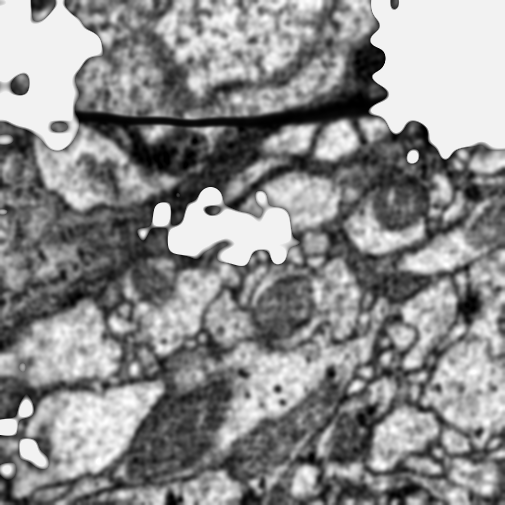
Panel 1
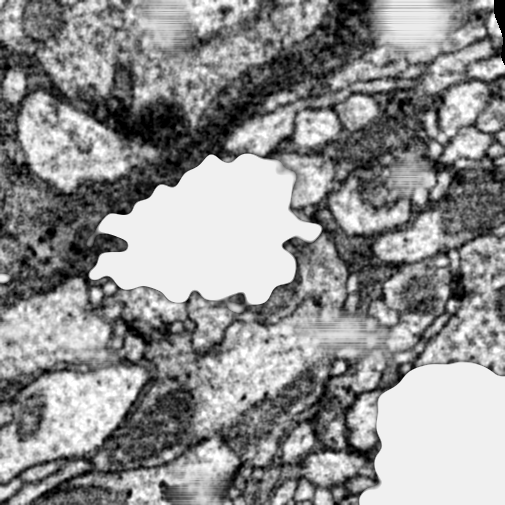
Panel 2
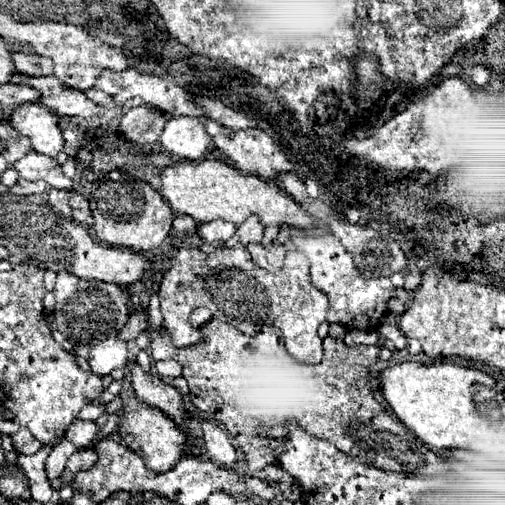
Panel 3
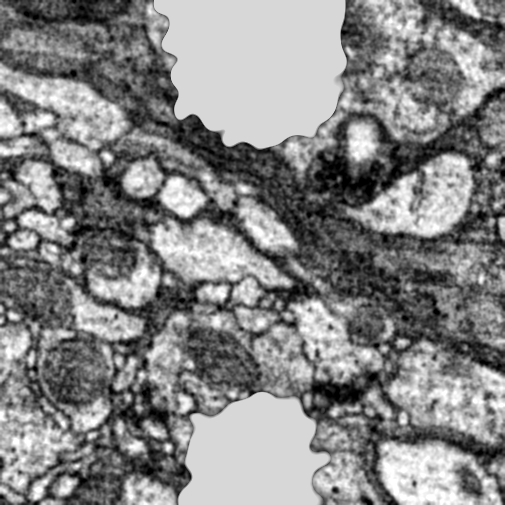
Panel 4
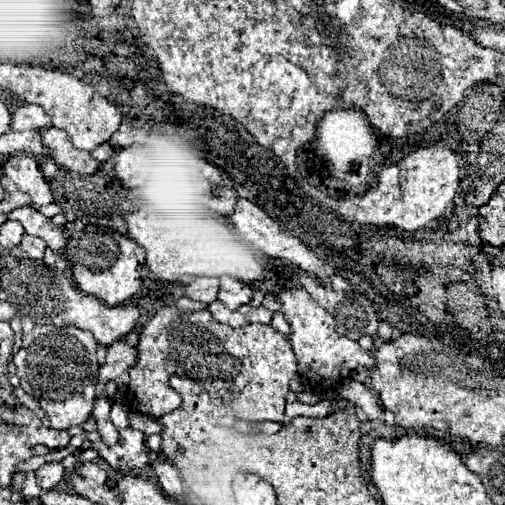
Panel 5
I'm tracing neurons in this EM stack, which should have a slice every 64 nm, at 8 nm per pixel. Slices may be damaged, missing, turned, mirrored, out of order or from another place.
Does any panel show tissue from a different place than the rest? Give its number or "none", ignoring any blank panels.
none

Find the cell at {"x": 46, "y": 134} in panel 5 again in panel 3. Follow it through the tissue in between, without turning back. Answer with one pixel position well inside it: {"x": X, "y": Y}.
{"x": 54, "y": 93}

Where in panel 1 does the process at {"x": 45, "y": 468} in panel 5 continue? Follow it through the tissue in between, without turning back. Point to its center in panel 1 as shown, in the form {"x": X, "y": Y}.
{"x": 455, "y": 444}

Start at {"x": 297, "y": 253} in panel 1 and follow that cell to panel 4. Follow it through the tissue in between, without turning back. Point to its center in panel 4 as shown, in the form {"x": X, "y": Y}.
{"x": 248, "y": 293}

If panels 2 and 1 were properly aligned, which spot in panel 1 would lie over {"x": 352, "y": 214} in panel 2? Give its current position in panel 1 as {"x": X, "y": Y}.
{"x": 366, "y": 232}

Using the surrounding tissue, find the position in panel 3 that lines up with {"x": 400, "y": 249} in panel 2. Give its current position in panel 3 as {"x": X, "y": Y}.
{"x": 106, "y": 268}

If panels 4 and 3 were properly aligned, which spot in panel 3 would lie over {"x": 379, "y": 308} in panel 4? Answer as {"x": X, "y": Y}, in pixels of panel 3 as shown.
{"x": 389, "y": 236}

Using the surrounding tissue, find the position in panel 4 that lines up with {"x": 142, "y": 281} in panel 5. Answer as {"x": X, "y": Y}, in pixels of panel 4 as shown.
{"x": 159, "y": 285}

